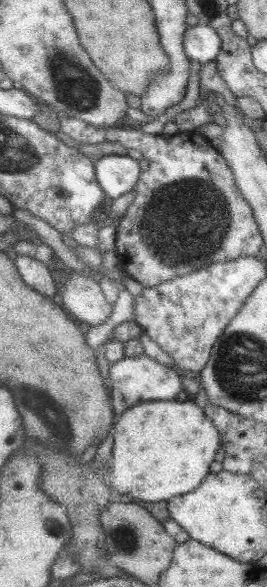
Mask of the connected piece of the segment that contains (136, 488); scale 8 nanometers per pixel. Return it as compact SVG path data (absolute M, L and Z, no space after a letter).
M193 398L142 402L124 411L114 425L112 485L118 493L134 499L167 503L176 495L194 491L204 481L220 446L217 428Z

